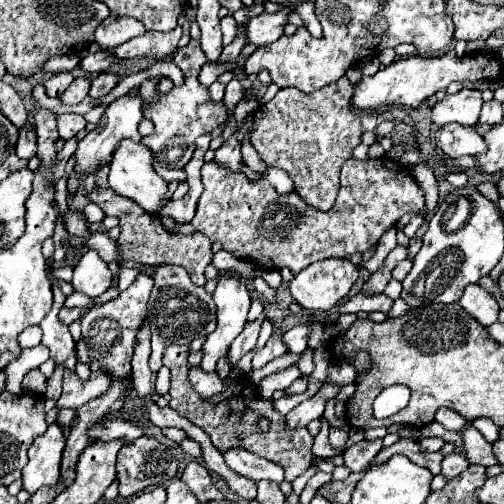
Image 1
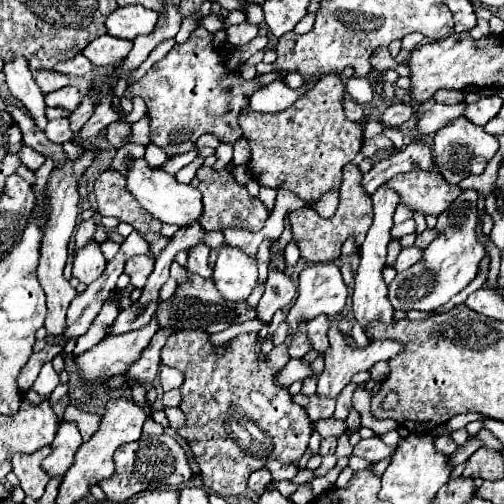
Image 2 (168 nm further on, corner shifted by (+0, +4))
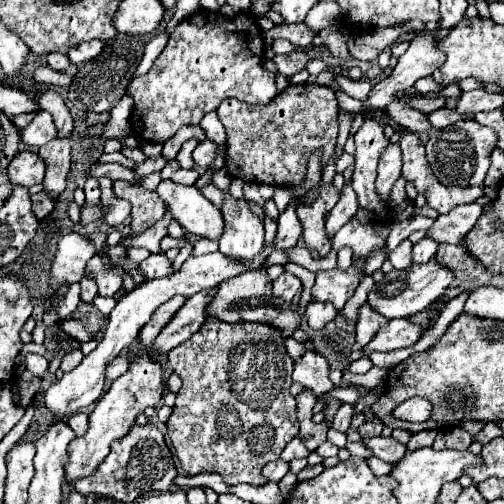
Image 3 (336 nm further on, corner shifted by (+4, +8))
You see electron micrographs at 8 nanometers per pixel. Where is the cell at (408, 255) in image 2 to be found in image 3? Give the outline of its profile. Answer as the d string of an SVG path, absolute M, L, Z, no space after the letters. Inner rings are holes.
M422 238L412 246L412 260L414 262L428 262L438 250L438 244L430 238Z

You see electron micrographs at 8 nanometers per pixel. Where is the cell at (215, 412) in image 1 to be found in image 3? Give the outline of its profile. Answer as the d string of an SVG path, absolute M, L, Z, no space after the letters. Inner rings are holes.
M210 318L202 328L192 334L190 340L168 352L168 366L182 378L174 412L166 422L168 434L188 474L220 474L228 486L236 484L266 484L260 476L264 464L278 460L284 446L298 436L296 400L290 394L294 362L286 352L284 338L270 324L262 322L236 322L228 324L218 318Z

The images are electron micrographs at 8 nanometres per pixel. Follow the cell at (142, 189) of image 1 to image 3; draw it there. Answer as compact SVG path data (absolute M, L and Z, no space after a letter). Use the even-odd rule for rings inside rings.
M162 180L156 188L156 194L188 234L210 240L218 240L222 236L222 212L212 206L212 202L206 200L196 186L182 186L172 180Z

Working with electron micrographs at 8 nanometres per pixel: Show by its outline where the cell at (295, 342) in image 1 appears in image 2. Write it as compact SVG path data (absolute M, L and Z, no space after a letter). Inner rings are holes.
M324 314L308 320L308 338L312 340L316 352L324 352L324 348L328 348L328 338L326 338L328 328L330 328L330 318Z

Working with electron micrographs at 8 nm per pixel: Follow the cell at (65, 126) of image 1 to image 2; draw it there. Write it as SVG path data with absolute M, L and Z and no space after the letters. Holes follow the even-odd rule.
M58 118L58 120L50 120L44 128L44 134L48 140L52 142L58 142L58 144L64 144L72 138L72 132L68 128L68 118Z

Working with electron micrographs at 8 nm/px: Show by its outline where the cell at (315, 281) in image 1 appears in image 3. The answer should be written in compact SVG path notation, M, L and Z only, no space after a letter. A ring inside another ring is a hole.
M352 266L348 272L340 268L334 270L320 270L316 274L316 282L312 286L314 302L330 302L336 310L342 310L346 300L354 294L358 286L358 272Z

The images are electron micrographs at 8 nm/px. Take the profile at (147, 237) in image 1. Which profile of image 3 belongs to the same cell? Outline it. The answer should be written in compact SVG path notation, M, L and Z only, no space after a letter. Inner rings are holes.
M114 182L114 194L120 198L126 198L132 204L132 232L144 232L154 222L158 222L164 216L164 202L158 198L156 192L146 190L138 184L128 182Z

